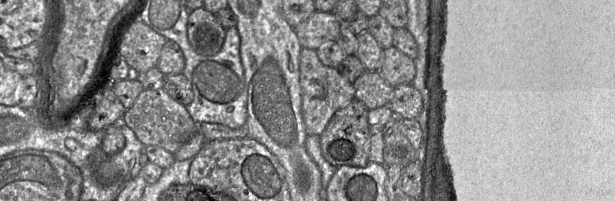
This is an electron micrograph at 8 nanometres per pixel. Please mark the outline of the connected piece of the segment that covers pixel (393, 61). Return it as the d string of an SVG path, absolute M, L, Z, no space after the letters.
M392 46L384 50L382 65L377 72L380 72L392 87L411 84L416 74L414 59Z

